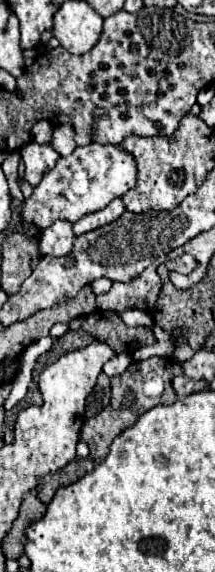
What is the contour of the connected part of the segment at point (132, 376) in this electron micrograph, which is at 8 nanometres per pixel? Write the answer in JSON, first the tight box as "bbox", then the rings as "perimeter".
{"bbox":[79,358,183,462],"perimeter":[[[149,358],[149,360],[141,362],[141,364],[131,364],[123,374],[111,378],[111,402],[109,402],[109,406],[103,408],[97,416],[85,420],[85,424],[83,424],[81,432],[79,432],[79,438],[89,446],[89,458],[91,458],[91,460],[95,460],[95,462],[97,462],[97,460],[103,460],[103,458],[109,454],[111,442],[113,442],[125,428],[133,426],[141,412],[147,412],[149,408],[155,406],[155,404],[149,404],[149,398],[147,398],[147,396],[143,394],[143,390],[141,390],[143,374],[149,372],[149,370],[161,374],[161,378],[165,380],[165,392],[163,392],[163,396],[159,396],[157,404],[173,404],[173,402],[175,402],[177,396],[175,396],[175,392],[173,392],[173,388],[171,388],[171,380],[173,380],[177,374],[183,374],[181,364],[179,364],[177,360],[173,360],[173,358]]]}

